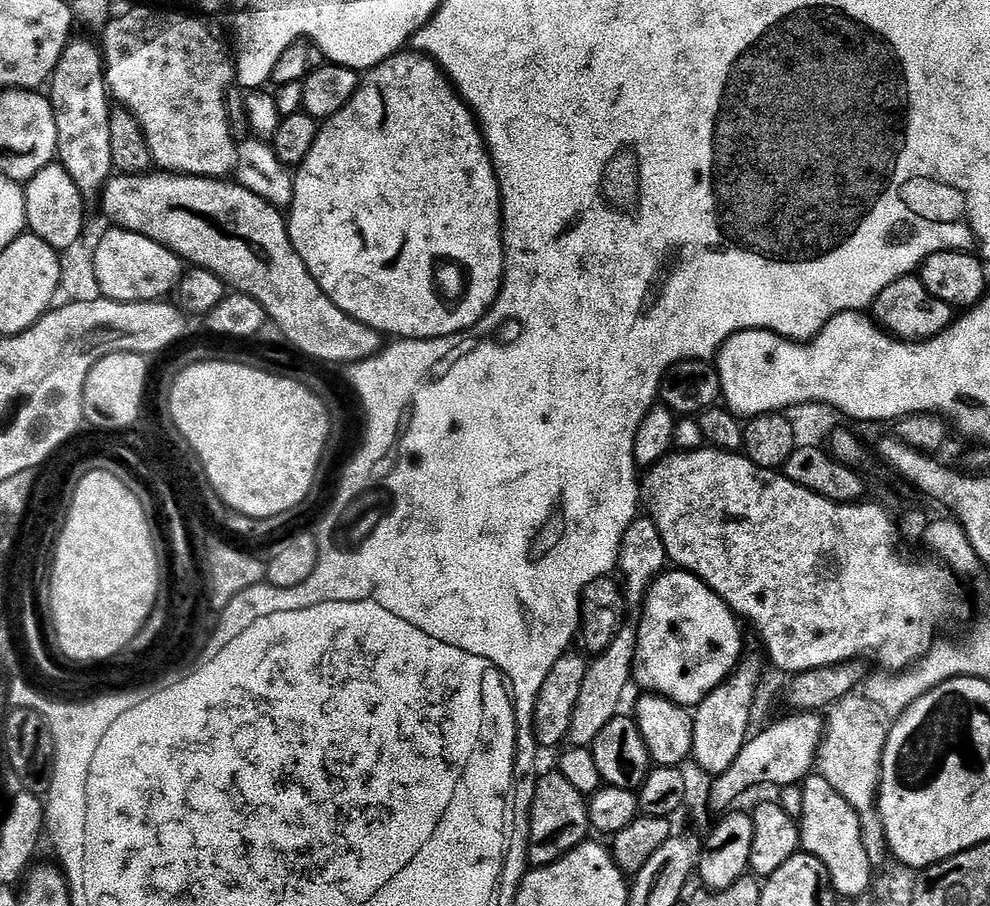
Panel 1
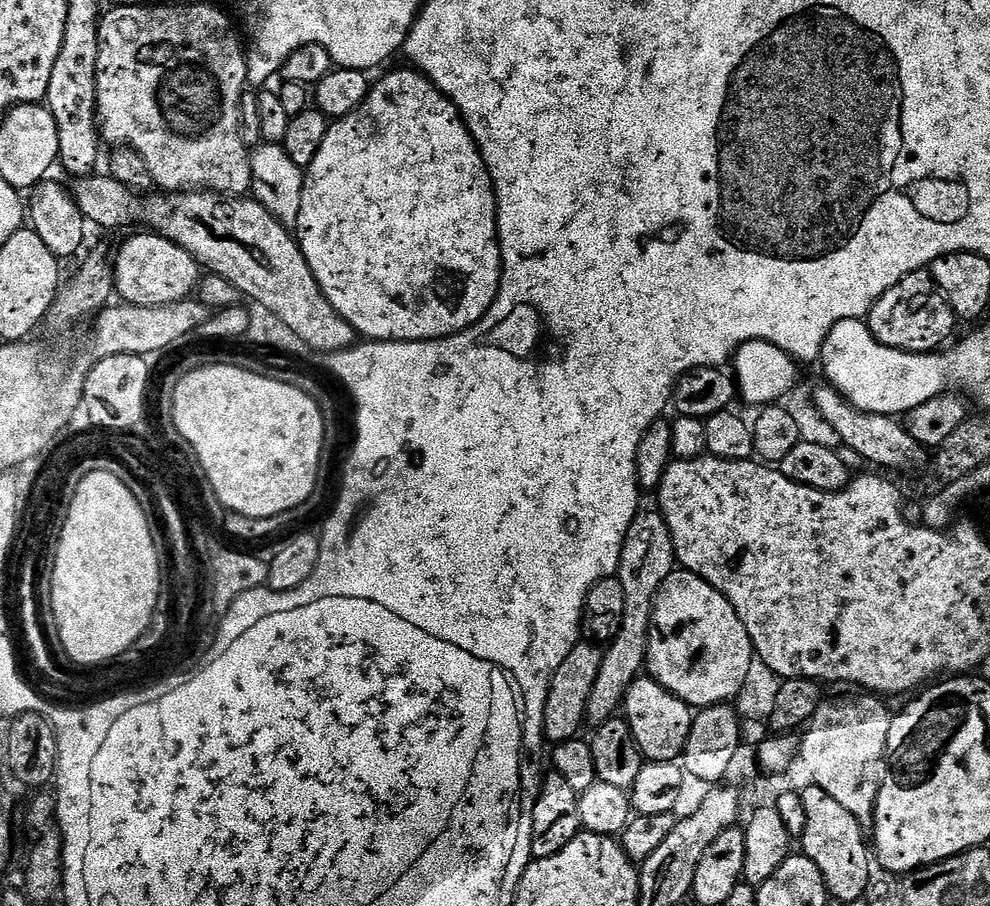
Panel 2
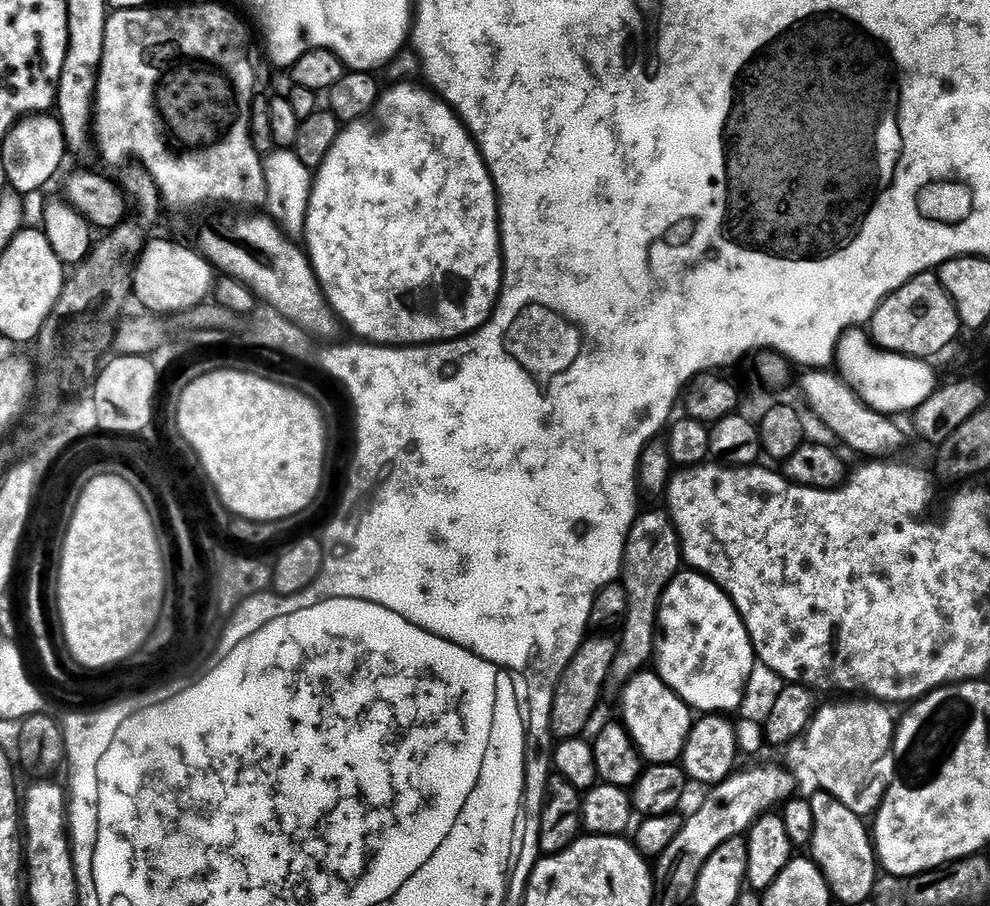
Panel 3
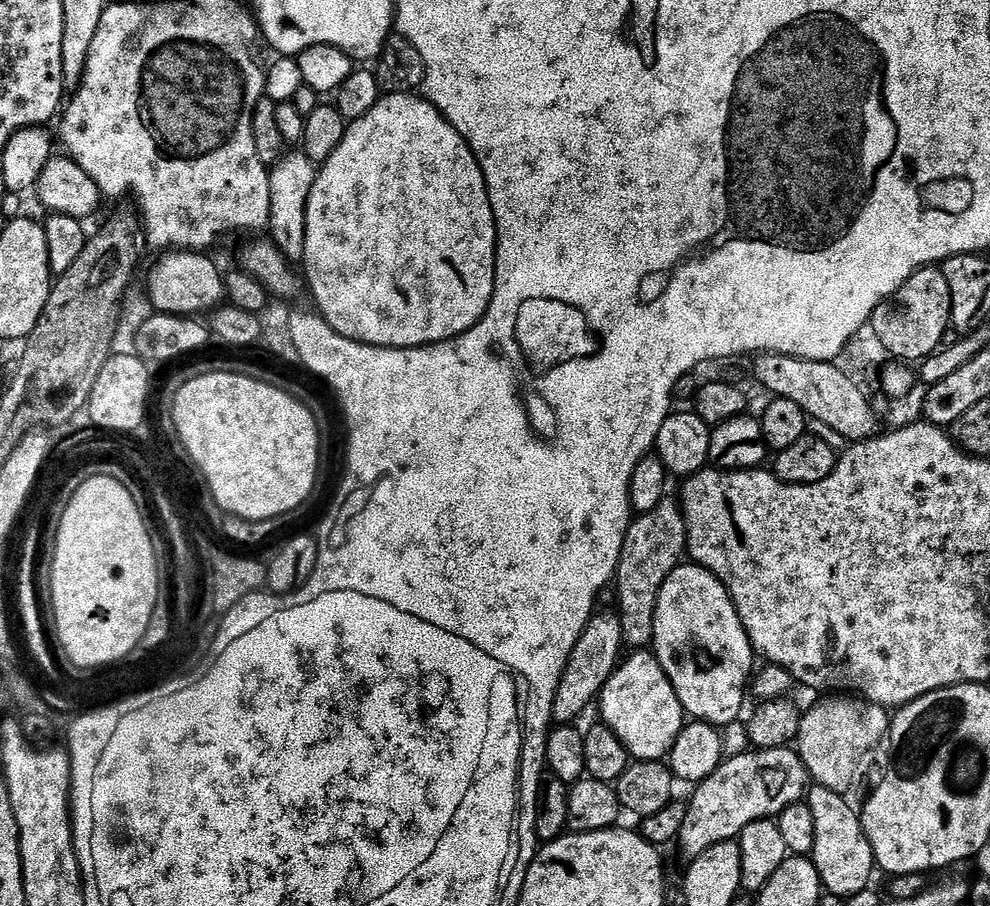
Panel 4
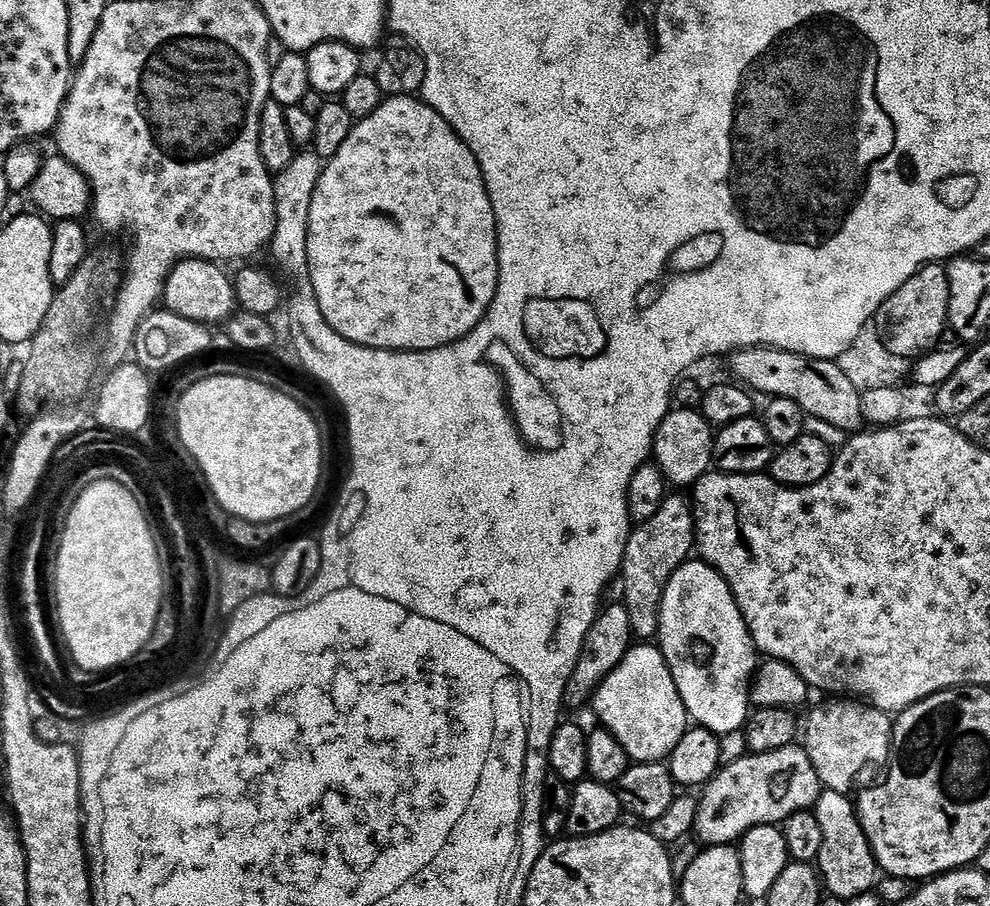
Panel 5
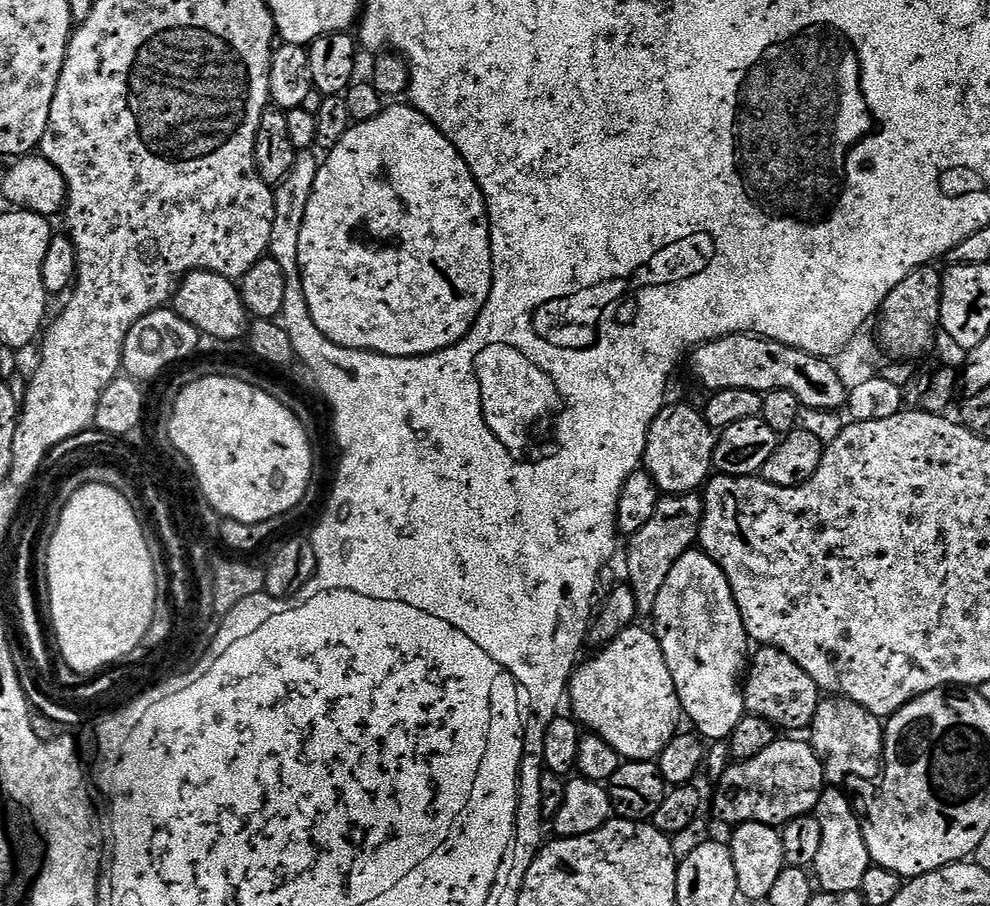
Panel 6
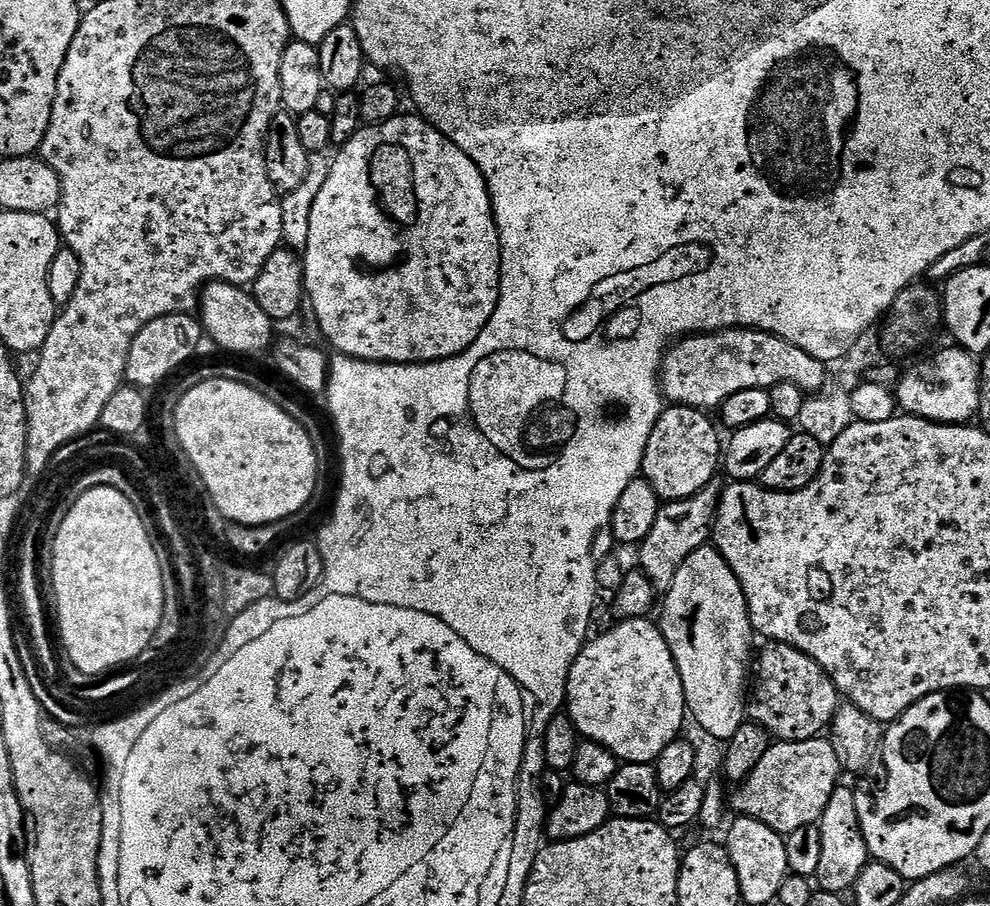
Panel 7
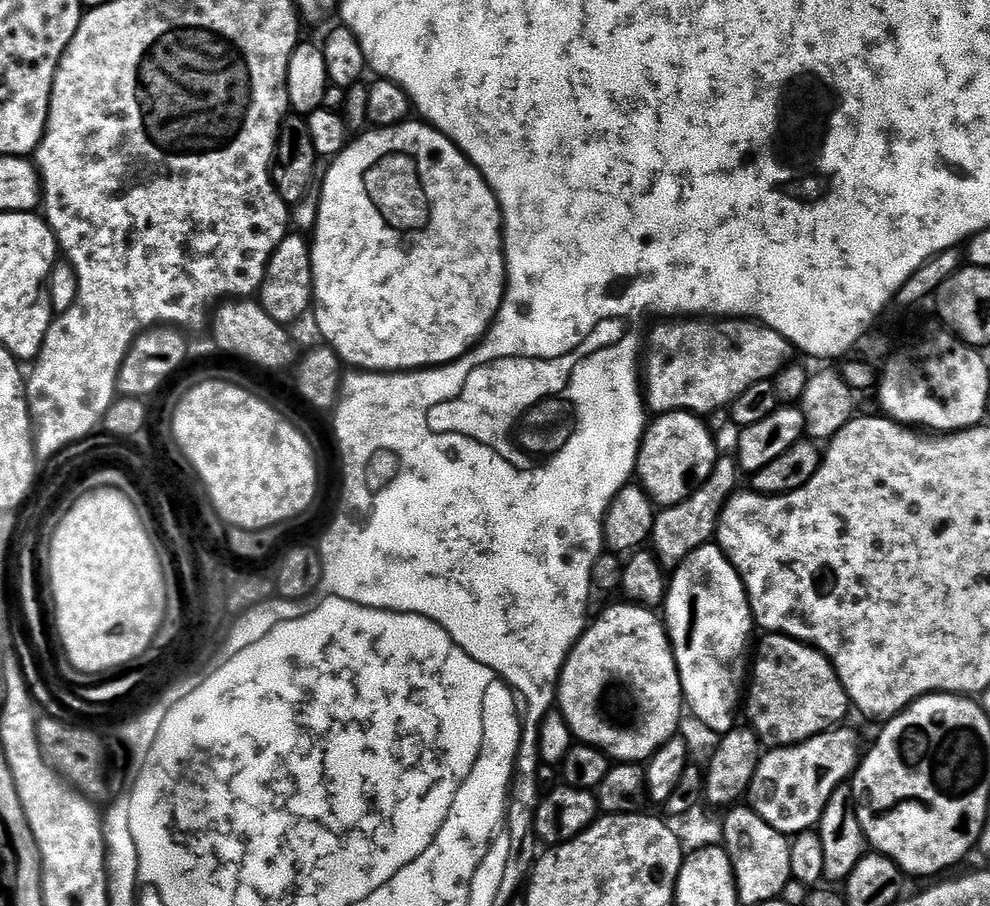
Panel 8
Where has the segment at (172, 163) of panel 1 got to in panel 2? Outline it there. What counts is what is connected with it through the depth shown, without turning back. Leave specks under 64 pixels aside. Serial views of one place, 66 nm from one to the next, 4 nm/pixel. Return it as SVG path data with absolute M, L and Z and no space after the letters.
M160 4L157 8L116 8L113 12L106 11L99 17L99 44L97 58L97 78L96 78L96 104L104 104L104 112L108 112L108 124L112 128L120 128L120 136L128 136L128 145L139 152L145 160L149 173L157 185L161 184L161 189L168 192L182 192L185 190L203 190L217 194L231 194L233 197L240 198L251 189L252 171L250 170L250 152L246 147L244 149L244 140L240 137L240 99L244 96L244 88L248 84L248 58L245 45L240 45L240 40L236 37L236 32L232 29L232 24L228 21L228 16L224 12L219 12L216 8L211 8L208 4Z

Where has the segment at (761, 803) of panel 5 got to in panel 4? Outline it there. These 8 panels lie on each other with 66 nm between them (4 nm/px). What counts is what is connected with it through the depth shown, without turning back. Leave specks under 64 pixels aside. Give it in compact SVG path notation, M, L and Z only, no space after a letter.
M788 746L747 751L741 756L729 755L714 774L695 785L678 837L680 852L687 858L698 857L723 840L736 840L750 822L779 817L790 805L805 799L810 777L799 752Z

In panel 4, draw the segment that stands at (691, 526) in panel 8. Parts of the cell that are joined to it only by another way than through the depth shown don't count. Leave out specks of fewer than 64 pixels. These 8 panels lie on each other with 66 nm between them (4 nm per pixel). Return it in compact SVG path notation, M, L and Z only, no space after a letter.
M672 498L658 502L654 510L637 515L629 524L614 577L616 596L620 599L618 615L625 645L651 645L658 594L662 590L664 579L681 563L687 541L684 513L681 512L679 503Z

